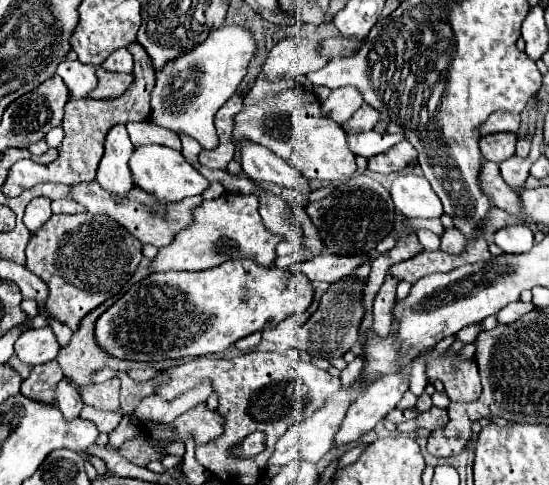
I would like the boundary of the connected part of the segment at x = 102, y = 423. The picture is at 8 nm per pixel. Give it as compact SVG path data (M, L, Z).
M85 406L79 416L81 416L81 420L93 422L93 424L99 428L99 432L105 432L105 434L111 434L111 432L115 430L115 426L117 426L117 424L121 422L121 418L123 418L121 412L95 410L95 408L91 408L91 406Z

